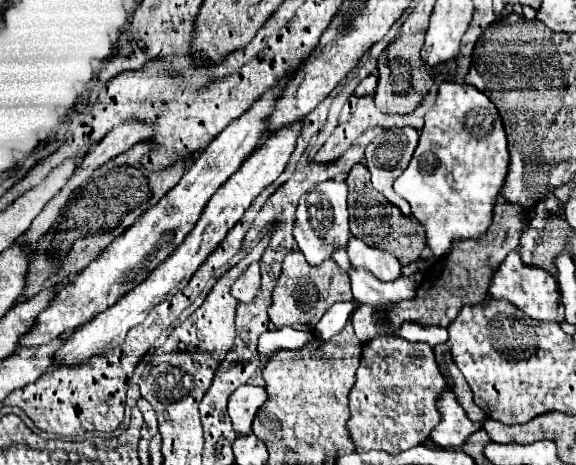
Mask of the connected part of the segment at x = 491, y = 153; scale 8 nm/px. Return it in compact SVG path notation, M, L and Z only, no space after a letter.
M445 81L435 107L425 115L425 127L409 167L395 179L395 191L409 201L413 217L425 227L433 257L441 257L451 251L455 239L479 239L487 233L507 171L507 137L497 107L471 85Z

